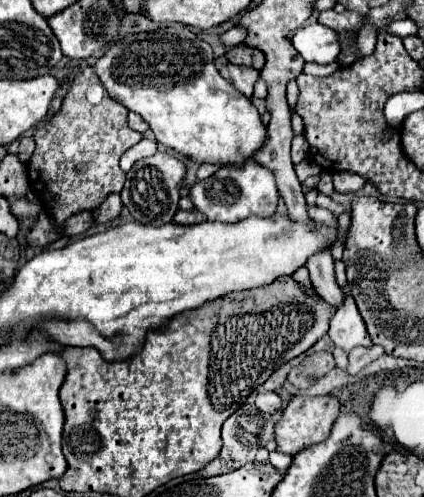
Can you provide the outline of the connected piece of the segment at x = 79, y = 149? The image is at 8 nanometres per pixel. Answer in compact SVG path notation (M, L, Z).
M91 67L77 73L59 113L37 127L33 137L35 153L27 165L29 185L41 207L53 217L59 233L71 215L95 211L107 195L121 193L125 171L121 171L119 159L143 139L127 125L127 107L109 97Z

